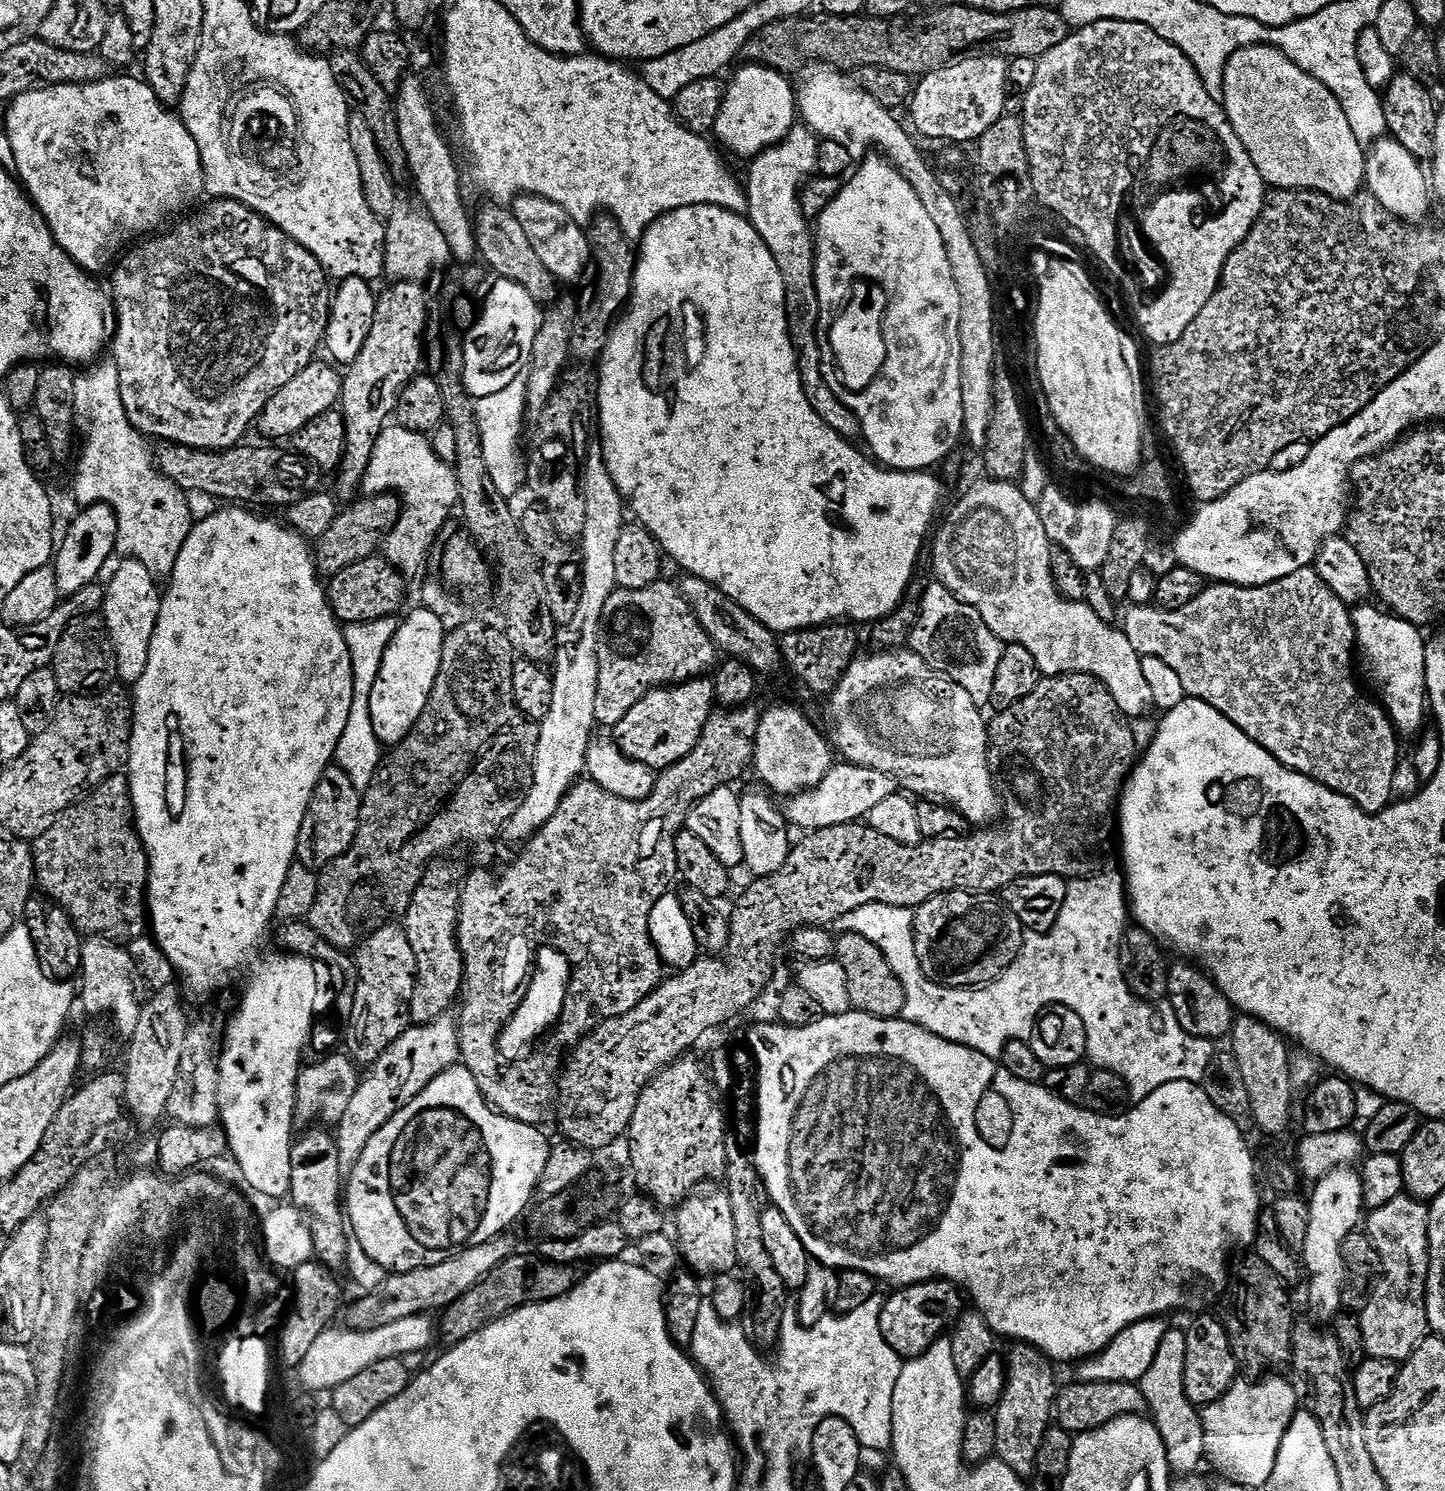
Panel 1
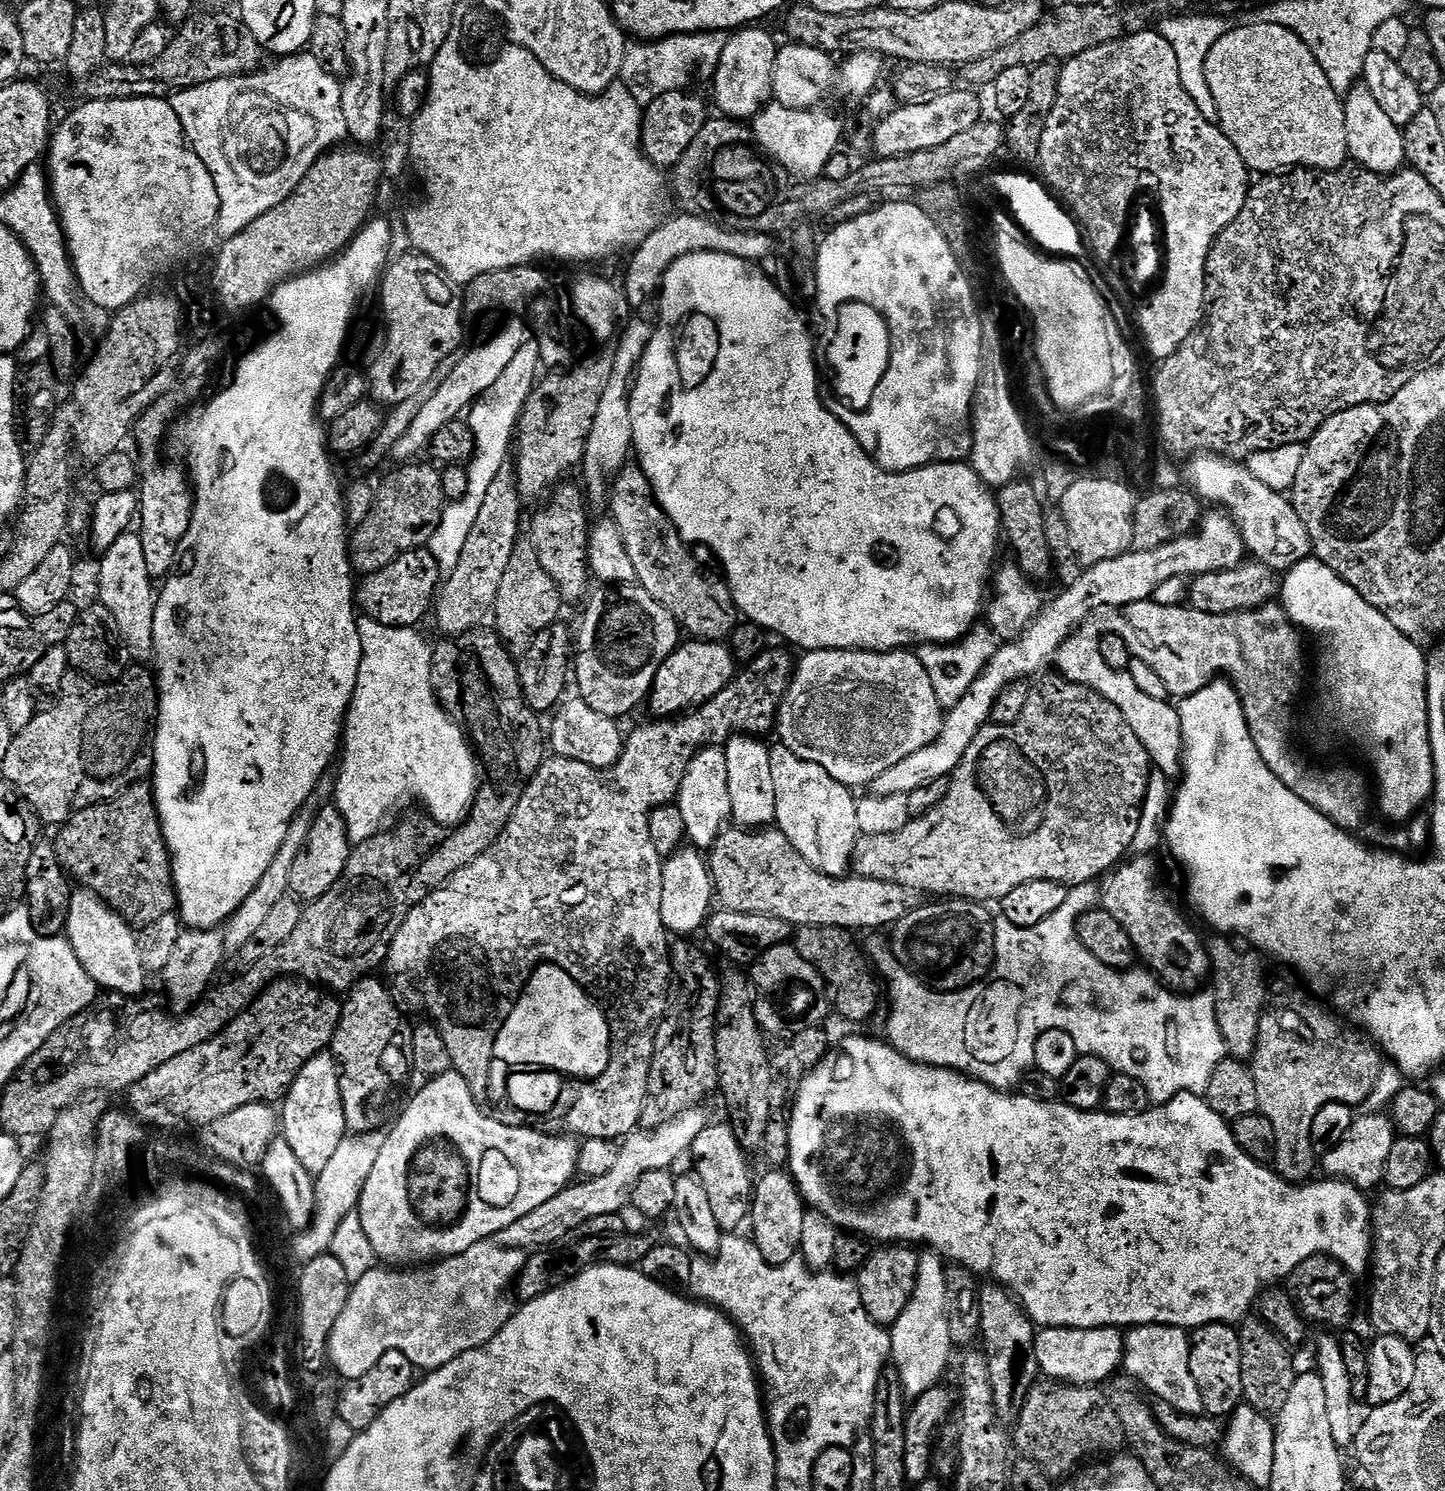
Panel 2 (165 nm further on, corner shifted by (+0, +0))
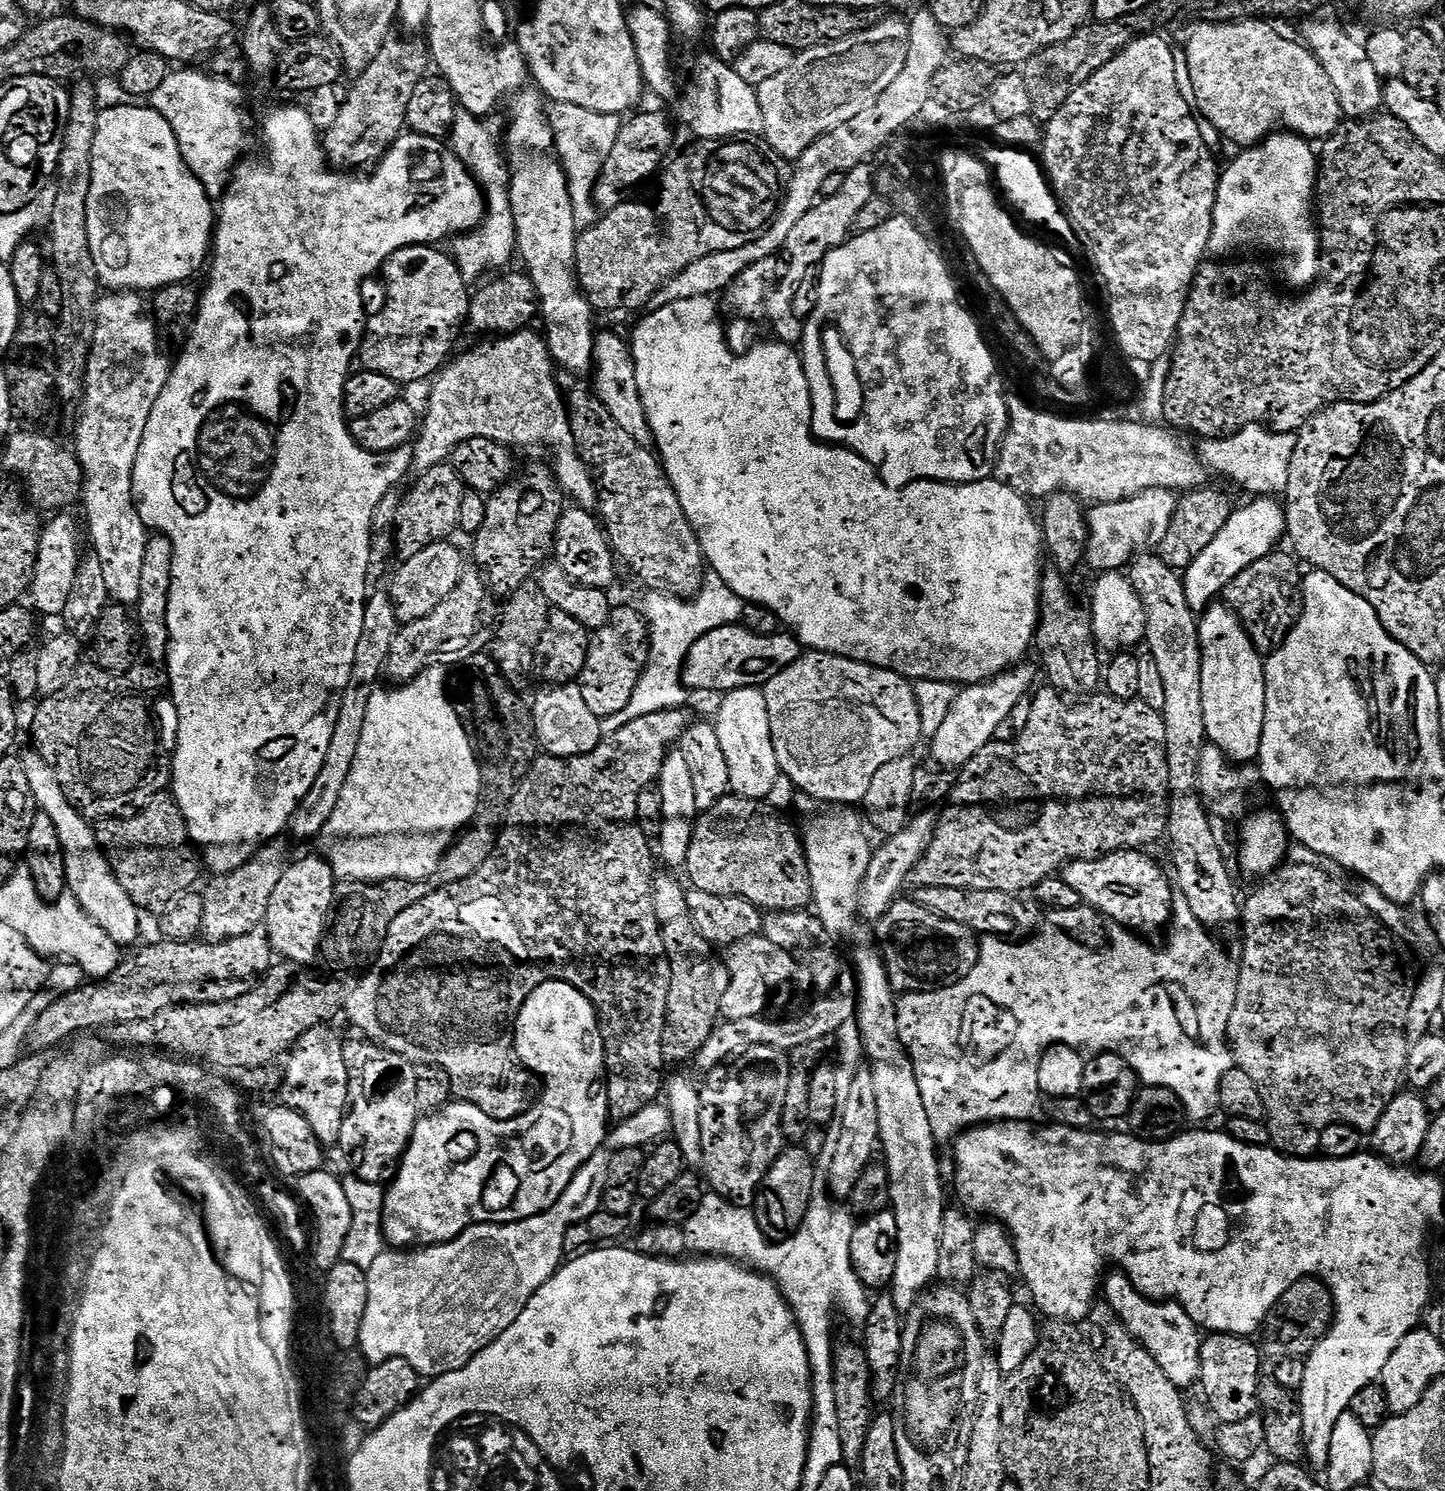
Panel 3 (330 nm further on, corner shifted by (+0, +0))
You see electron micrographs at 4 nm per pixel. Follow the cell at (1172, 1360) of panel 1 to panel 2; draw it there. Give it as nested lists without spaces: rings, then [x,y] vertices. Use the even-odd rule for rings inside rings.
[[[1165,1324],[1135,1325],[1125,1335],[1123,1369],[1155,1399],[1191,1416],[1205,1413],[1198,1382],[1190,1372],[1191,1337],[1182,1328]]]

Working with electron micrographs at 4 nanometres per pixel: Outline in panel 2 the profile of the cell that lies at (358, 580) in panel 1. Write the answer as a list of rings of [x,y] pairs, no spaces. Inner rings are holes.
[[[423,547],[394,558],[390,566],[364,576],[361,581],[355,589],[354,600],[367,619],[382,622],[382,626],[416,628],[419,620],[428,611],[428,615],[433,611],[442,584],[442,573],[434,554]]]

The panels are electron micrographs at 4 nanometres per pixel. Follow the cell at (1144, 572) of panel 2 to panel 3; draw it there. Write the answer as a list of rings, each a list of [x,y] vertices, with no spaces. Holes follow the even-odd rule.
[[[1021,662],[993,680],[982,684],[970,684],[960,690],[957,701],[946,715],[946,722],[943,722],[938,732],[930,737],[932,756],[936,759],[933,761],[945,770],[963,769],[964,765],[970,762],[970,758],[974,758],[974,754],[982,750],[982,746],[997,739],[999,732],[996,731],[1011,718],[1012,711],[1020,704],[1020,699],[1033,691],[1032,683],[1035,680],[1035,670],[1028,662]]]

